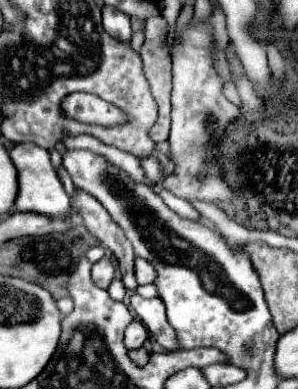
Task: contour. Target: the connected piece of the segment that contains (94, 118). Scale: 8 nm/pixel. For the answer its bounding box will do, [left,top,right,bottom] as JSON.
[63,94,123,126]

